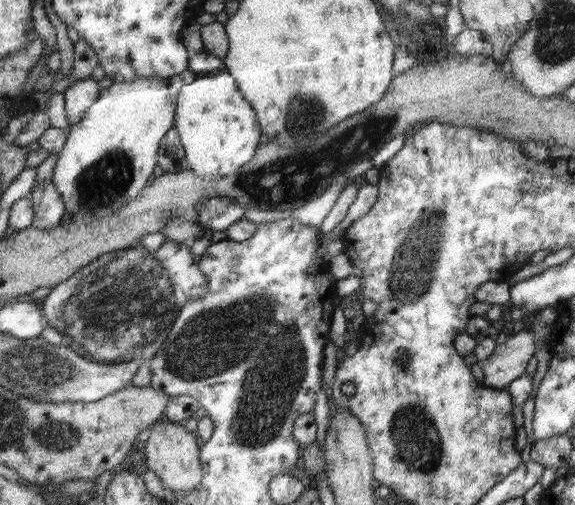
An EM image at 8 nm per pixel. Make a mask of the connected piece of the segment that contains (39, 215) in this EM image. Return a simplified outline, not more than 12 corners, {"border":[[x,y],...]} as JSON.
{"border":[[42,180],[29,194],[32,227],[58,226],[64,199],[54,181]]}

